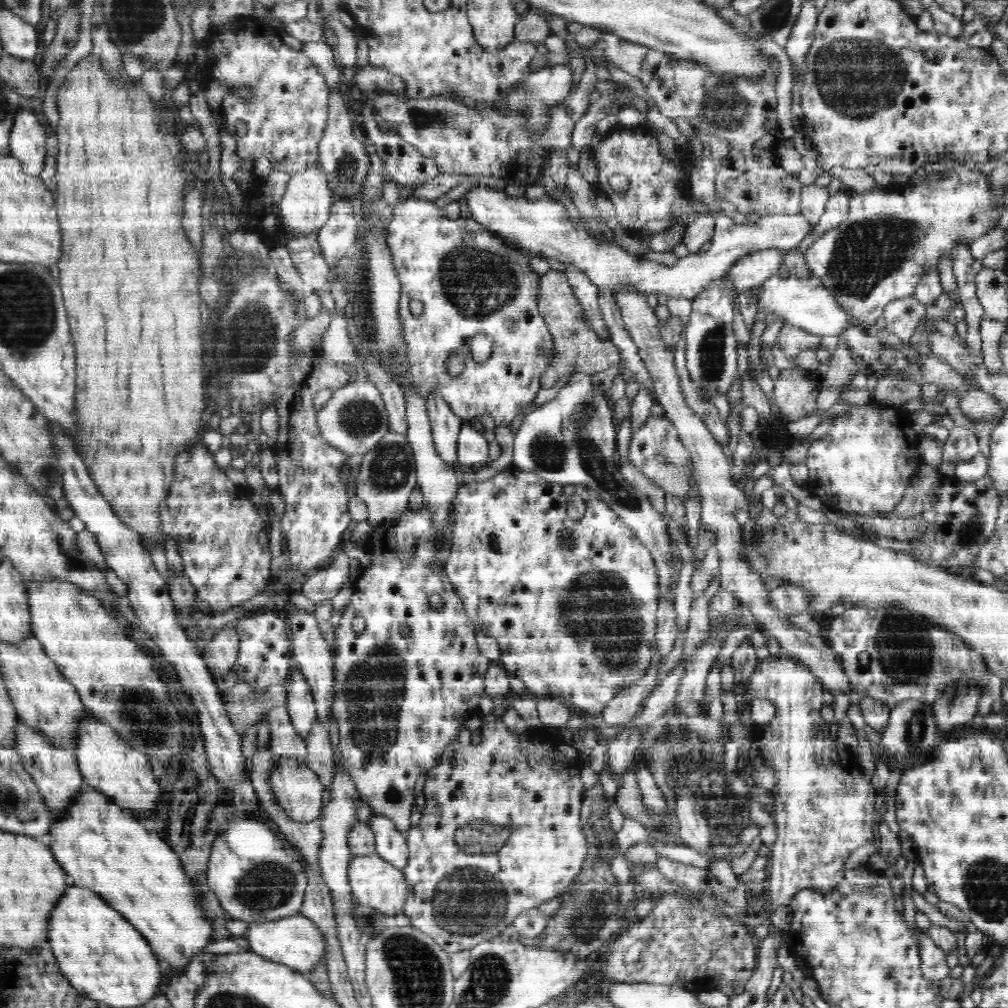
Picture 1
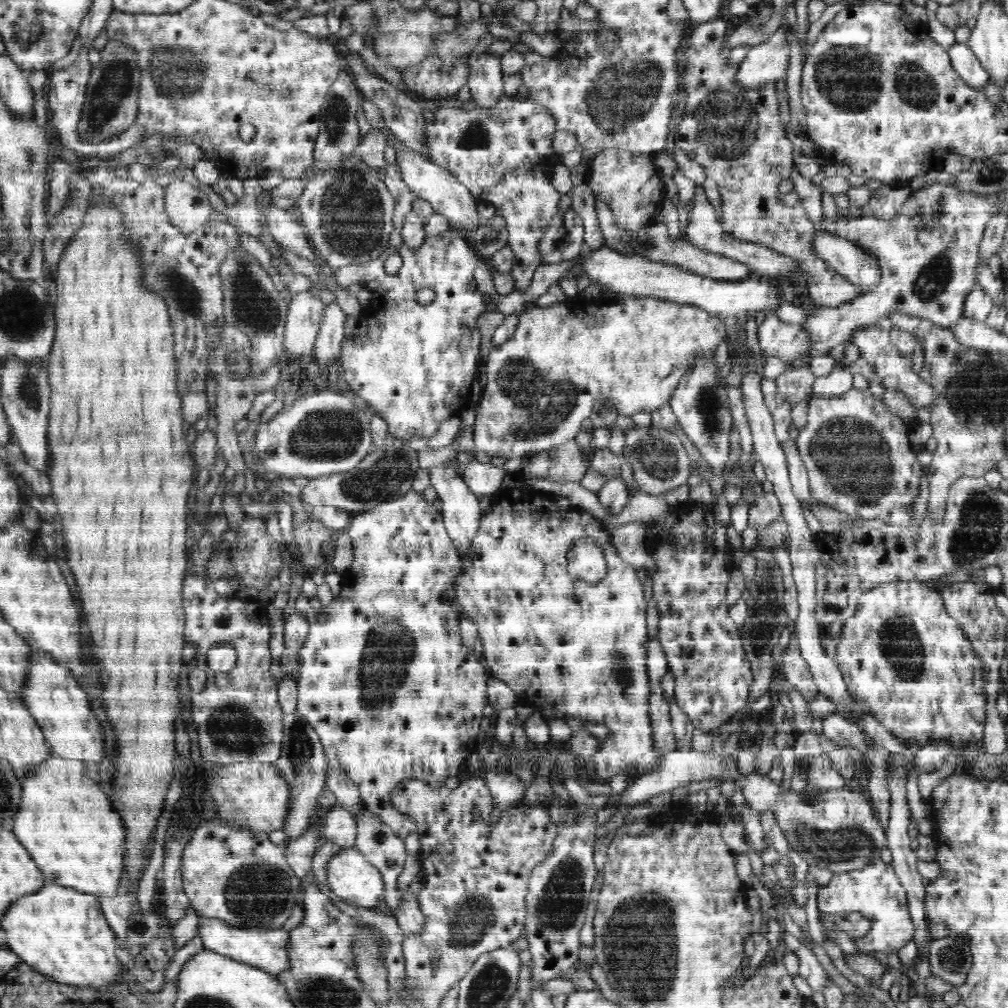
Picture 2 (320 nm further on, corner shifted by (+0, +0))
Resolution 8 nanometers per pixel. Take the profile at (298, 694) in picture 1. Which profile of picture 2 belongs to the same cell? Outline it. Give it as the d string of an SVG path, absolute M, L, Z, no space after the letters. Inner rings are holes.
M296 713L283 714L283 747L279 760L275 763L280 775L290 784L291 808L286 823L281 828L287 836L287 844L298 840L310 826L312 816L316 814L318 796L327 789L326 772L329 762L324 755L323 744L312 726L304 720L304 716Z

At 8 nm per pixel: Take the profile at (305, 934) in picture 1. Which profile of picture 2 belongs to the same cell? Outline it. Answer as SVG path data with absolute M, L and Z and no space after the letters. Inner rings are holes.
M203 917L199 919L197 935L202 940L204 949L232 957L232 960L244 964L255 965L256 968L266 969L270 973L278 975L291 967L288 953L290 932L284 931L282 928L238 928L220 919Z

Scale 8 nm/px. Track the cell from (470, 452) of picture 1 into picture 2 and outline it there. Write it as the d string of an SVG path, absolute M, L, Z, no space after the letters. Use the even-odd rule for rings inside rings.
M470 460L462 471L464 482L478 500L494 494L500 488L506 474L507 471L502 467L494 467L491 463L476 460Z

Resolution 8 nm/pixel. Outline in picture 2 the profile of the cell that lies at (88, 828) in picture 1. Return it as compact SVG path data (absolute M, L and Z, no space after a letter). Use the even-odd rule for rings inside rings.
M52 757L46 760L44 764L40 764L36 768L36 772L28 778L20 779L22 783L22 802L19 804L18 815L13 820L14 834L16 838L20 840L20 844L24 844L24 848L28 852L32 852L32 856L36 856L36 864L40 868L44 868L44 878L46 880L56 880L54 884L60 885L61 887L75 888L80 892L88 892L88 894L96 894L96 896L114 897L120 895L119 884L122 878L123 866L124 866L124 825L118 811L111 804L110 797L106 795L100 786L98 785L95 776L90 772L89 768L82 764L78 760L62 759L58 757Z

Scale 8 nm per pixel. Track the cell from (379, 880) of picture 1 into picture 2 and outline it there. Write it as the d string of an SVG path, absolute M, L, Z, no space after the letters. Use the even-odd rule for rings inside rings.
M356 847L329 858L326 880L329 889L350 906L374 909L382 900L383 876Z

